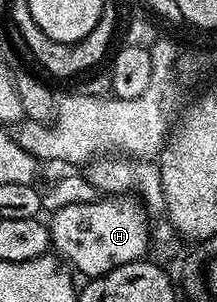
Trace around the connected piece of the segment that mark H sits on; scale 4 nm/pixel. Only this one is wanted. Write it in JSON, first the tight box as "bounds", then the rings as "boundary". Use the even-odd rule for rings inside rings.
{"bounds":[47,196,151,279],"boundary":[[[98,196],[92,202],[67,204],[52,211],[50,218],[47,225],[52,249],[86,279],[103,276],[123,264],[140,262],[150,253],[151,218],[136,197]]]}

